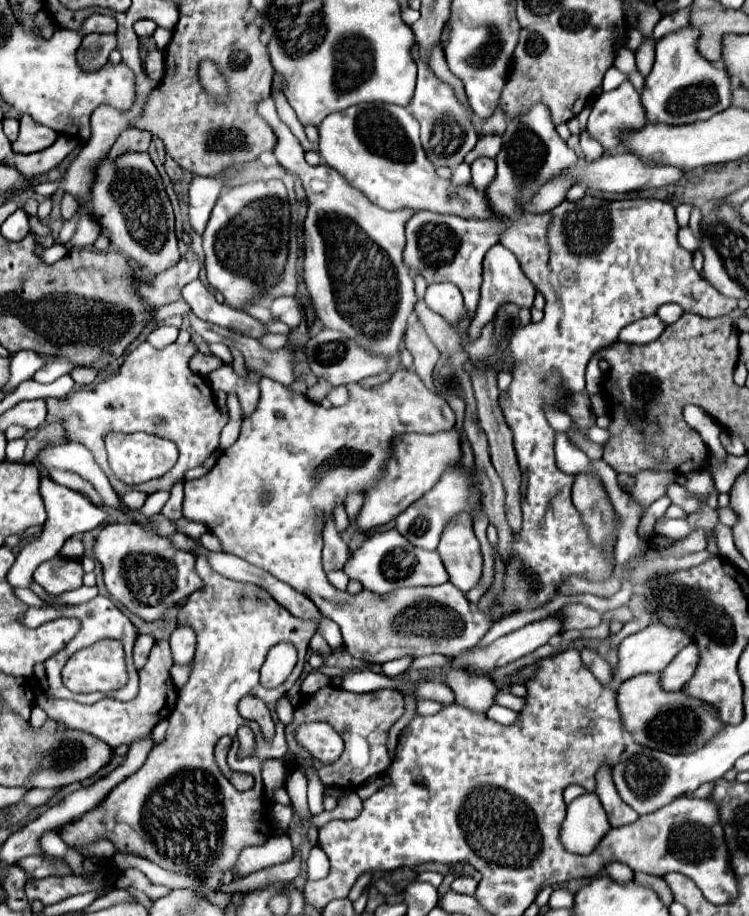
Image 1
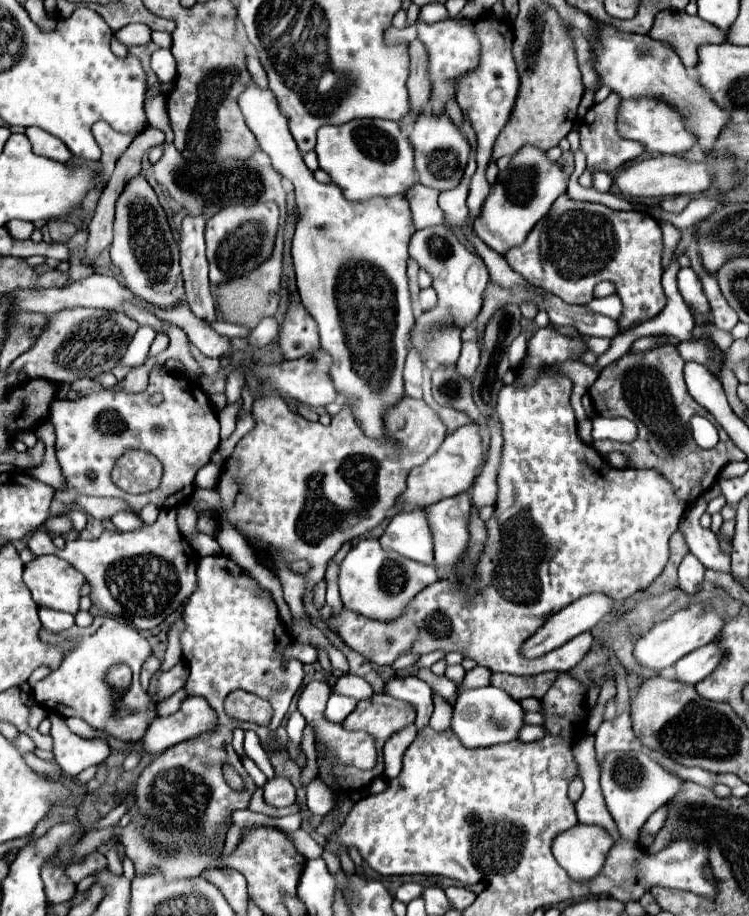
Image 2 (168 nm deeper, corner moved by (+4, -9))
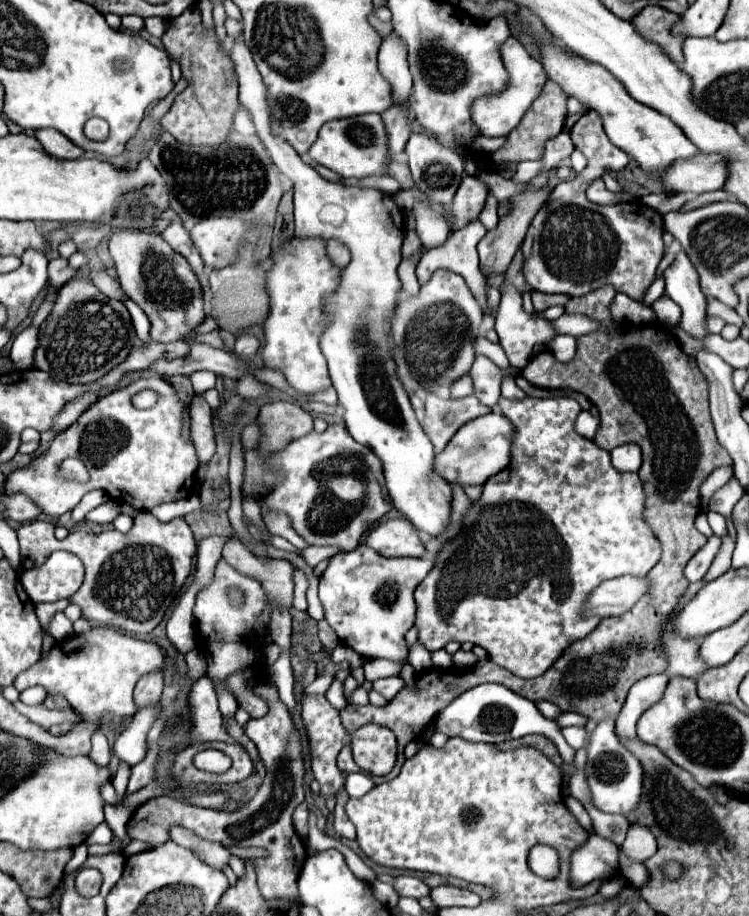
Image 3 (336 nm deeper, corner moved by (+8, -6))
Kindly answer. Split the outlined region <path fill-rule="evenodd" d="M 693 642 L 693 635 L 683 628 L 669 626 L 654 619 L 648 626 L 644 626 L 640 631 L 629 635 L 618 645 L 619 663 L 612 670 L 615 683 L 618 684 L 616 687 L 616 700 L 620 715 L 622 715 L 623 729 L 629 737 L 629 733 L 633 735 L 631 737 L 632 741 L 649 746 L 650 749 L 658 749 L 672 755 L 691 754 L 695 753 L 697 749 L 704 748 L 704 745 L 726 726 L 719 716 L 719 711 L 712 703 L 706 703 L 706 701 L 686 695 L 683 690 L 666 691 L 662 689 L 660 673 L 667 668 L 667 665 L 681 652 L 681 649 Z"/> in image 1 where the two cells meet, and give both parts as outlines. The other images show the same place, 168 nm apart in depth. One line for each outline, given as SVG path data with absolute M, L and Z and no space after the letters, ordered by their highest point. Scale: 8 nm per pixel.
M654 619L648 626L629 635L618 645L618 666L612 670L615 683L631 679L642 673L661 673L673 658L681 652L681 649L694 642L693 635L683 628L669 626Z
M642 673L618 683L616 700L623 729L629 737L629 733L633 735L632 741L672 755L695 753L726 726L712 703L686 695L683 690L662 689L660 673Z

